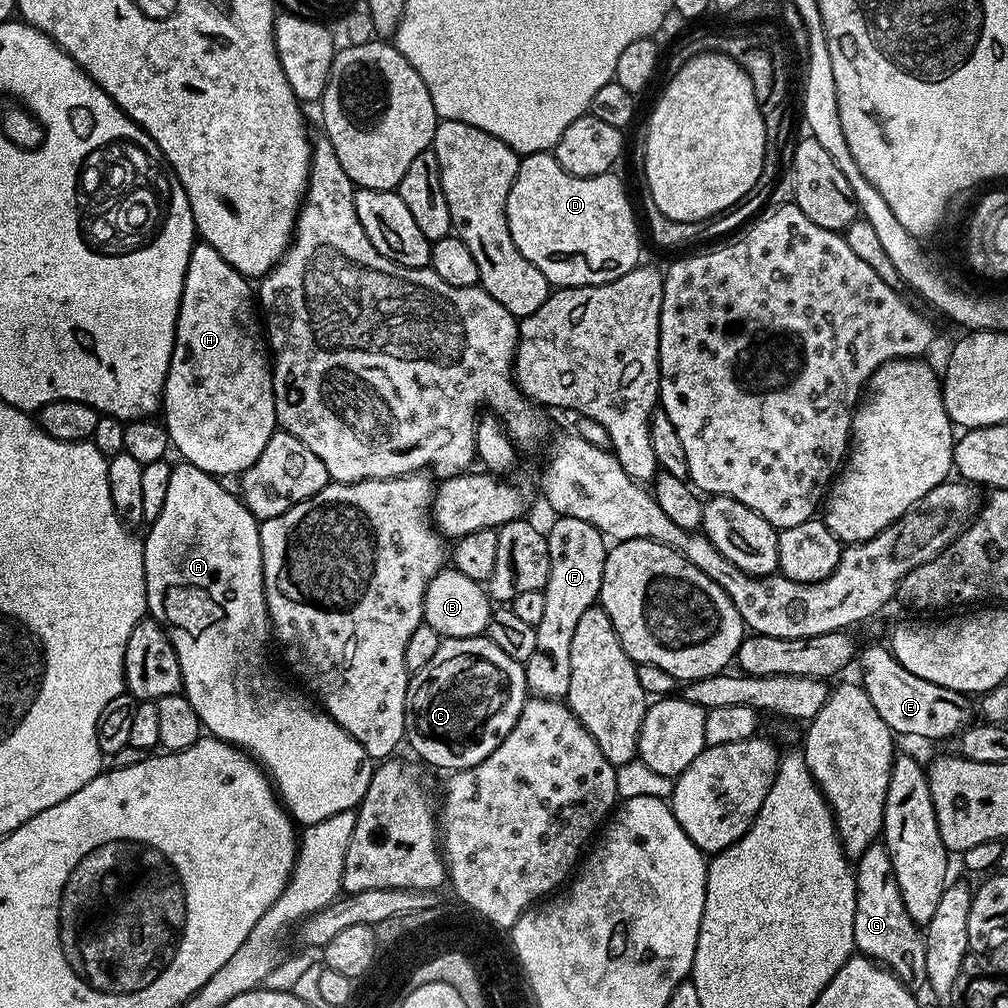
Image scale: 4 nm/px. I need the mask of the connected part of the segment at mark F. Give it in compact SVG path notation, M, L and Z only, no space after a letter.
M573 516L555 517L549 528L546 528L548 549L550 550L550 578L544 587L546 598L546 614L542 614L542 622L536 627L536 645L534 654L524 664L524 673L528 679L528 691L532 696L545 696L548 700L559 700L567 697L570 686L570 641L574 638L574 630L578 626L578 618L586 614L588 608L599 601L602 574L606 566L609 545L604 533L600 532L590 522L582 522L582 518Z

